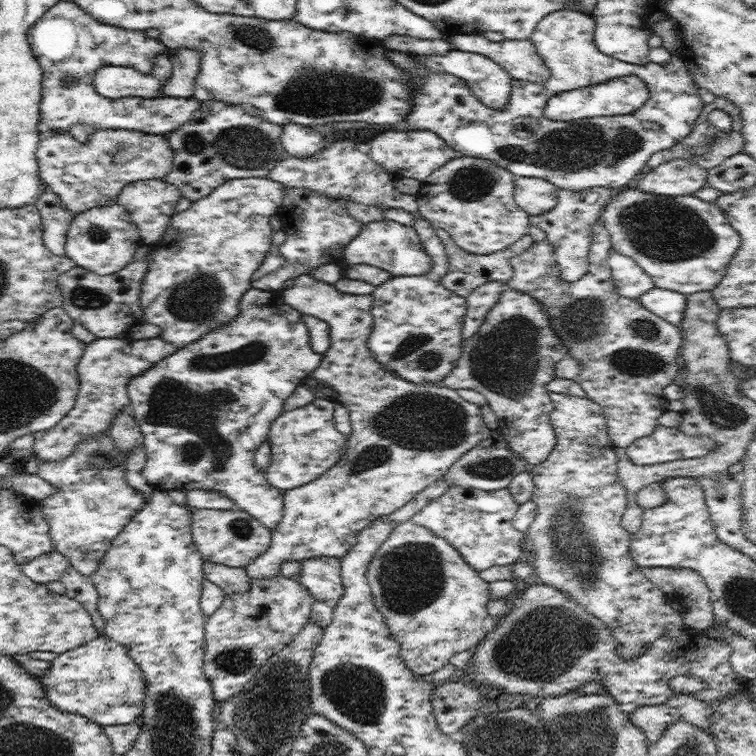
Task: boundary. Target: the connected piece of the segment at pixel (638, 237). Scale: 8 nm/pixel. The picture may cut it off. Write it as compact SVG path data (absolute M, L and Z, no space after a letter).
M621 189L603 208L604 228L611 236L614 251L632 258L658 288L664 288L690 295L702 291L711 291L726 274L730 259L740 248L741 236L726 220L717 201L704 201L694 195L669 197L656 193L646 194L643 190Z

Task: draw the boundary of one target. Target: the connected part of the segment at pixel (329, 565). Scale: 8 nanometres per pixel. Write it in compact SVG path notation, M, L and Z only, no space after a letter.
M336 557L307 558L301 562L300 584L316 601L336 604L344 596L341 580L341 559Z

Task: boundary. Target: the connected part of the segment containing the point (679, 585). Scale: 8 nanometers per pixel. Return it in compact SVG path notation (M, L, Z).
M668 567L641 569L667 597L672 598L676 594L684 598L686 606L689 606L682 615L684 627L699 632L712 627L715 614L710 602L710 590L706 581L695 570Z

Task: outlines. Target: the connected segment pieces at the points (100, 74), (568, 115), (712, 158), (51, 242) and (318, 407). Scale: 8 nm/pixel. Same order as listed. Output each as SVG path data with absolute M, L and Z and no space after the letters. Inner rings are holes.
M171 50L156 55L153 74L146 75L131 66L101 66L95 74L93 85L98 94L106 98L139 96L162 97L162 86L173 75Z
M620 76L598 84L553 94L548 99L544 117L553 121L573 121L598 116L626 115L641 108L648 99L648 85L639 76Z
M716 96L716 100L712 104L705 104L704 109L700 110L700 117L696 119L696 124L692 129L692 132L683 138L680 142L677 142L672 148L666 150L660 150L650 156L647 162L646 169L654 169L665 162L676 160L677 158L686 158L694 164L699 164L706 170L714 168L719 164L722 164L724 160L730 158L732 155L742 152L744 146L744 137L741 133L743 122L740 117L740 110L734 105L734 102L730 102L721 96ZM714 110L724 110L733 120L732 130L728 132L721 131L719 128L712 126L708 122L708 115Z
M46 189L44 194L37 198L35 207L42 219L44 246L54 255L65 255L65 242L69 229L67 208L60 197L50 189Z
M316 397L306 406L284 411L271 422L271 462L265 472L270 486L282 492L305 486L325 474L342 459L347 450L348 437L336 428L333 415L335 405L336 402L330 399Z

